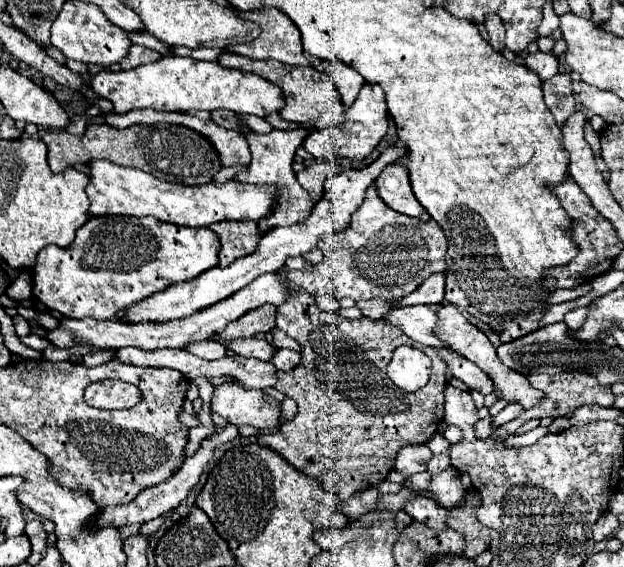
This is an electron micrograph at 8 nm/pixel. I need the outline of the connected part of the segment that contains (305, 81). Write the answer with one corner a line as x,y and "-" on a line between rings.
223,53
219,57
219,65
229,67
229,69
241,69
249,73
257,73
263,79
277,83
283,93
285,93
285,107
279,111
283,119
293,121
293,123
303,123
311,129
325,129
325,127
337,127
345,119
345,107
339,99
339,91
335,83
331,83
331,75
325,71
317,71
313,67
293,67
293,65
283,65
279,61
255,61
255,59
245,59
235,53

